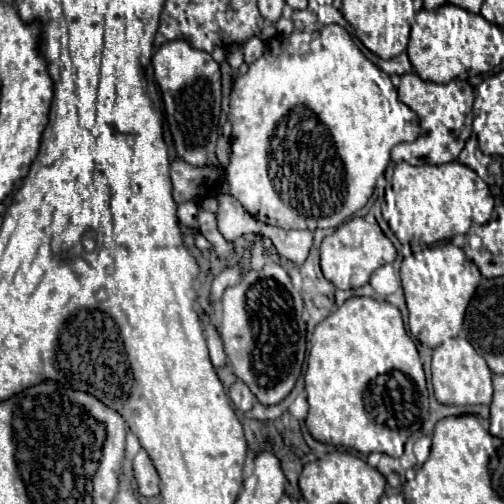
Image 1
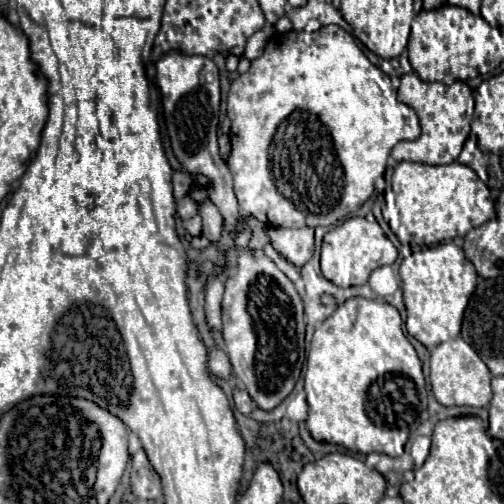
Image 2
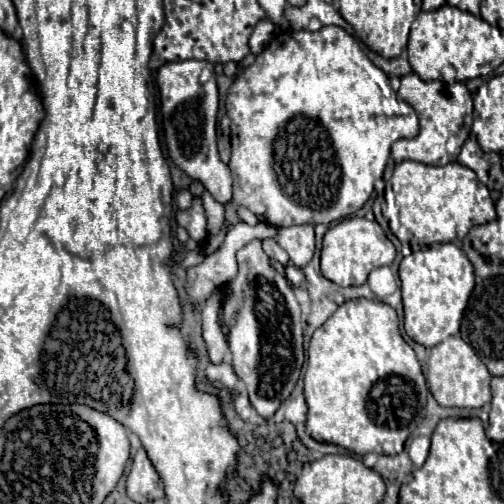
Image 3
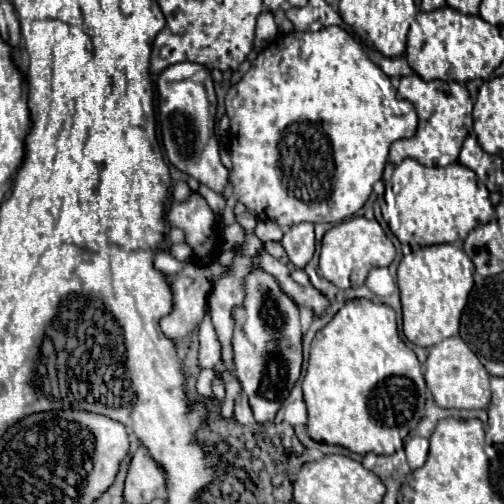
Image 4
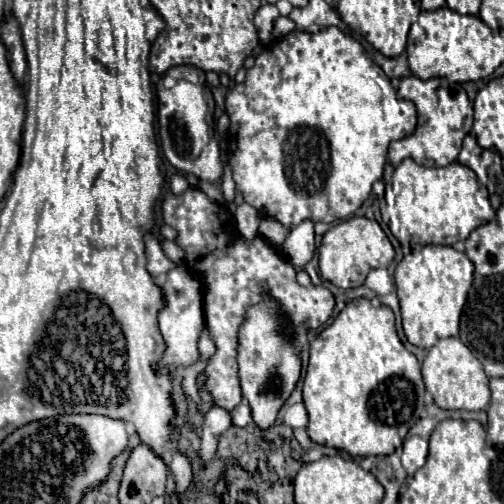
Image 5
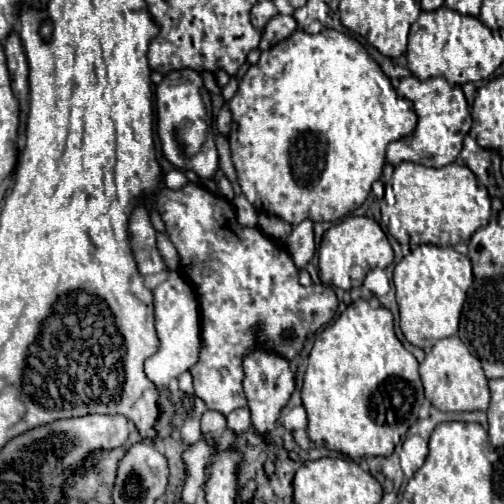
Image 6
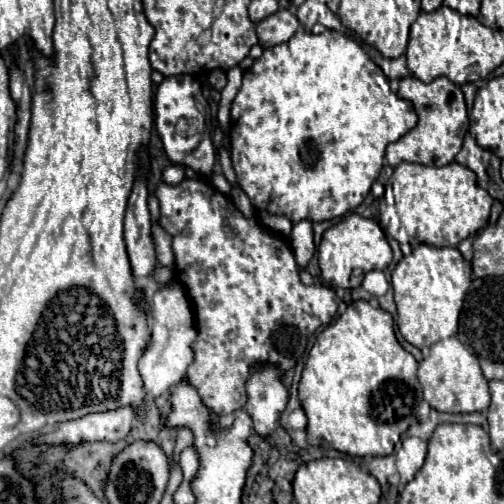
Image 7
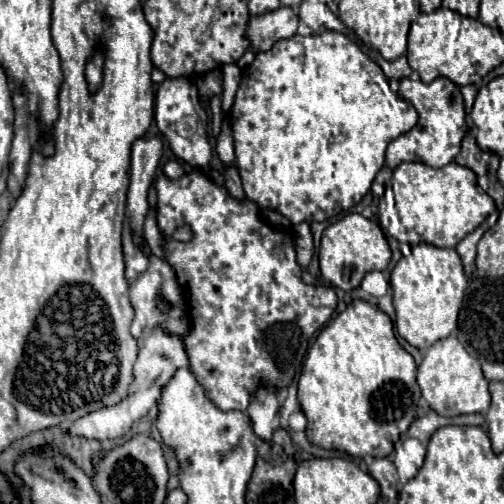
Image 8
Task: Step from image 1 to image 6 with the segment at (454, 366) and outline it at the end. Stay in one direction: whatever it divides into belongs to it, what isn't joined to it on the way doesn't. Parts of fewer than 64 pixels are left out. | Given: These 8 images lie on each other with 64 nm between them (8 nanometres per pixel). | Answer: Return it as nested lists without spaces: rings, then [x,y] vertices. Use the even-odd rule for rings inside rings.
[[[458,336],[438,340],[426,360],[420,364],[420,378],[424,384],[426,398],[432,406],[444,412],[466,412],[466,410],[486,410],[490,402],[488,380],[482,372],[480,360],[470,354]]]

